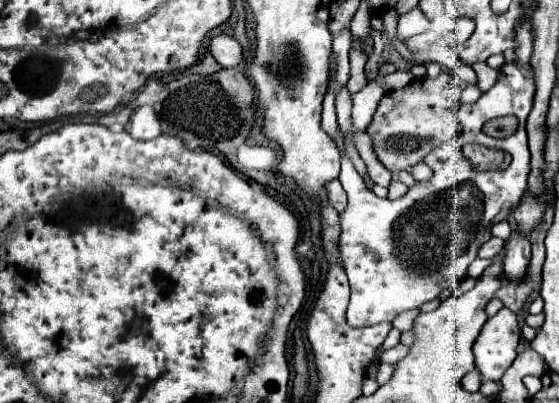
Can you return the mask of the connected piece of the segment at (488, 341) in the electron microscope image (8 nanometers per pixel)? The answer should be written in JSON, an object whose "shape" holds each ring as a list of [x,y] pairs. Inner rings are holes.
{"shape":[[[503,307],[497,315],[489,317],[481,335],[473,345],[475,363],[483,377],[499,381],[517,357],[517,345],[521,341],[521,329],[517,315]]]}

